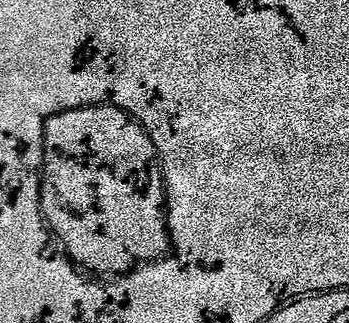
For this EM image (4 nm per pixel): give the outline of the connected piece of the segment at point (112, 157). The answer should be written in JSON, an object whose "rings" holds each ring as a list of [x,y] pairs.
{"rings":[[[85,105],[82,109],[70,109],[67,113],[58,113],[46,122],[46,160],[42,163],[42,208],[53,240],[77,266],[94,265],[93,272],[98,275],[121,275],[132,272],[139,265],[161,261],[172,249],[170,228],[166,222],[167,205],[168,185],[162,179],[162,166],[156,147],[149,135],[142,129],[140,122],[129,117],[123,109],[117,109],[114,105]]]}

